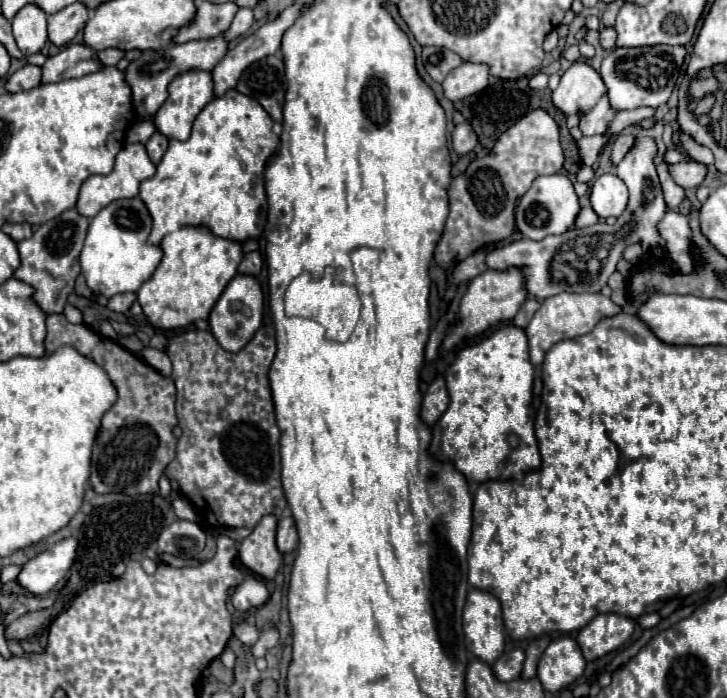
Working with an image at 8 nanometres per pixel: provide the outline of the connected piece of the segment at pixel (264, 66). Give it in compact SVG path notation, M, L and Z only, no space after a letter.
M270 55L252 63L242 73L242 79L238 81L236 89L256 99L276 123L282 123L282 105L286 95L286 75L282 59Z

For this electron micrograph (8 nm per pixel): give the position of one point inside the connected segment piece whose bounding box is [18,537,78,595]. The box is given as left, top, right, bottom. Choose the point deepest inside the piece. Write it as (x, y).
(40, 575)

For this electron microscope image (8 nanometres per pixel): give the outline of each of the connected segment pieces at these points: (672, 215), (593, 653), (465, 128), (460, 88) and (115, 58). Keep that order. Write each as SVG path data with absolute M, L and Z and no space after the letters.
M668 211L658 221L658 233L666 241L668 257L676 263L678 271L690 273L694 267L694 257L692 257L688 217L682 213L676 213L676 211Z
M600 613L578 631L576 641L586 661L594 661L624 645L632 631L634 619L622 617L618 613Z
M460 123L460 125L454 127L454 131L452 131L452 147L454 147L454 151L458 155L470 153L476 147L476 143L478 143L478 137L476 137L470 123Z
M470 61L462 63L454 71L450 71L450 75L444 79L442 83L444 95L450 101L458 101L468 95L480 93L482 89L488 87L488 79L490 79L488 71L490 67L486 67L484 63L470 63Z
M110 47L110 49L104 49L104 51L96 53L96 57L98 57L104 65L116 65L116 63L124 57L124 51L122 51L122 49L114 49L114 47Z

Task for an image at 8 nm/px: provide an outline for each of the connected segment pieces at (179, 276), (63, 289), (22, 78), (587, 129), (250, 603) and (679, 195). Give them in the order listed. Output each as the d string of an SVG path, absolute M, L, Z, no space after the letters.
M184 225L162 239L164 257L154 275L140 287L138 301L148 321L160 329L184 329L196 319L208 319L224 287L236 275L244 257L242 243L216 237L208 227Z
M74 207L62 211L58 217L42 223L30 239L24 239L18 243L20 249L20 267L16 269L14 277L32 285L36 289L34 301L42 307L46 313L62 313L66 305L66 297L74 289L74 281L80 273L78 255L82 251L82 243L88 231L90 219L80 215Z
M26 63L24 67L20 67L18 71L14 71L8 77L4 87L8 91L26 91L26 89L32 89L32 87L40 85L40 77L42 77L42 67Z
M602 97L602 99L594 105L594 109L592 109L586 117L582 117L582 121L580 121L580 131L582 131L584 135L602 135L602 133L606 131L606 125L612 121L612 117L614 117L614 111L612 111L612 107L608 105L608 99Z
M248 573L246 579L232 593L232 605L234 605L234 609L238 609L242 613L252 607L264 605L266 599L268 599L266 585L262 583L262 579L254 577L252 573Z
M658 161L658 175L660 175L660 185L662 185L662 193L664 193L666 205L670 209L678 207L682 203L682 199L684 199L684 189L674 183L666 161Z

